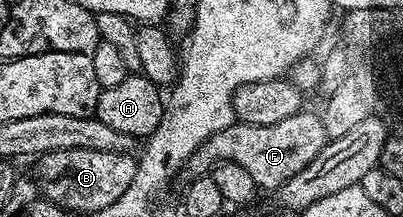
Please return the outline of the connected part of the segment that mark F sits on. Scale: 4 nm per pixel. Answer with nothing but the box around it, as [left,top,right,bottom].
[187,111,327,191]

